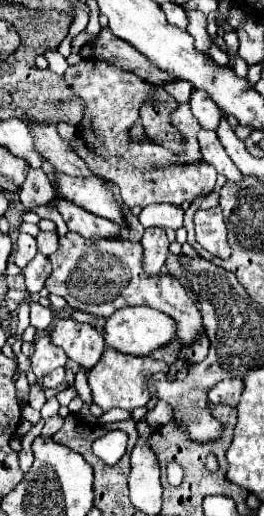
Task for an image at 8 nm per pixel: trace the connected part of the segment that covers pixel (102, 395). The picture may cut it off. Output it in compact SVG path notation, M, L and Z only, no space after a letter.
M107 348L99 360L99 364L95 364L87 378L89 378L89 386L91 386L91 394L93 394L93 402L97 406L103 408L103 412L109 412L111 408L123 408L123 410L135 410L139 406L145 406L149 396L147 390L147 378L155 373L168 373L169 366L165 362L157 362L151 356L139 358L139 356L131 356L131 354L121 354L113 348Z

